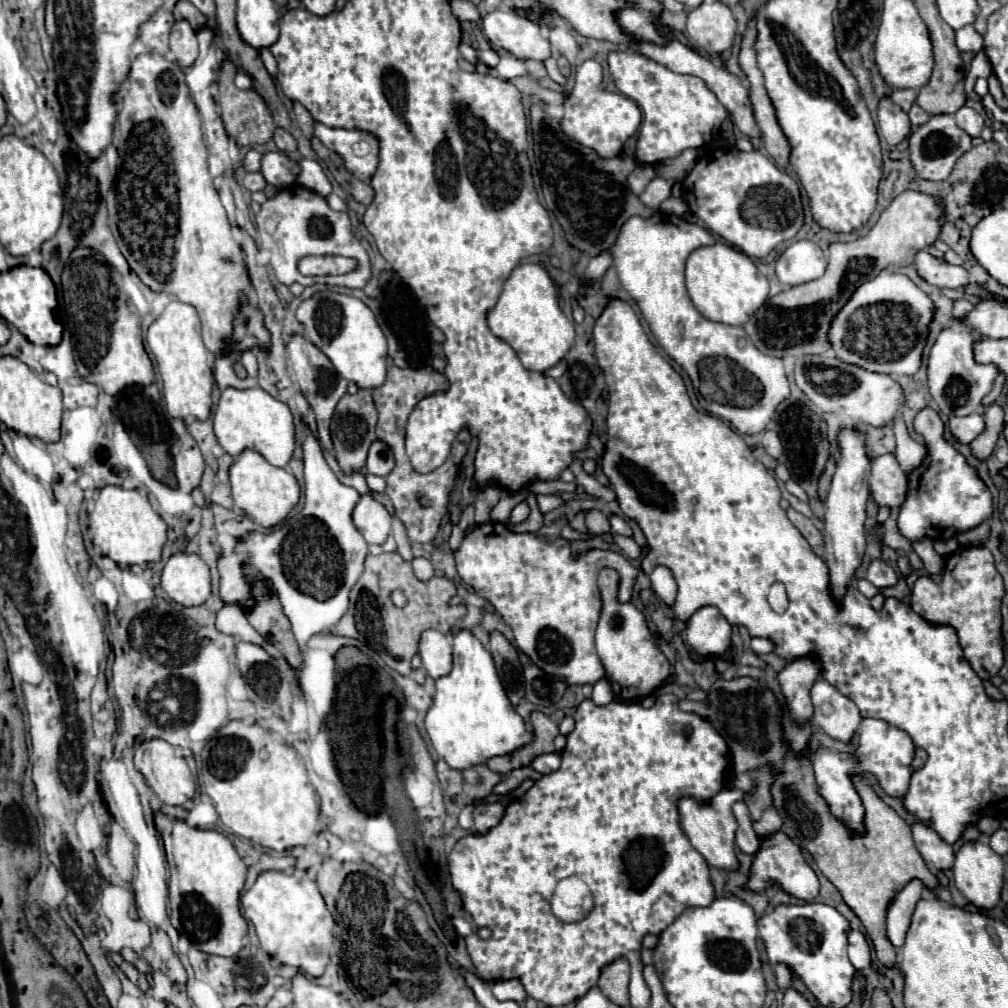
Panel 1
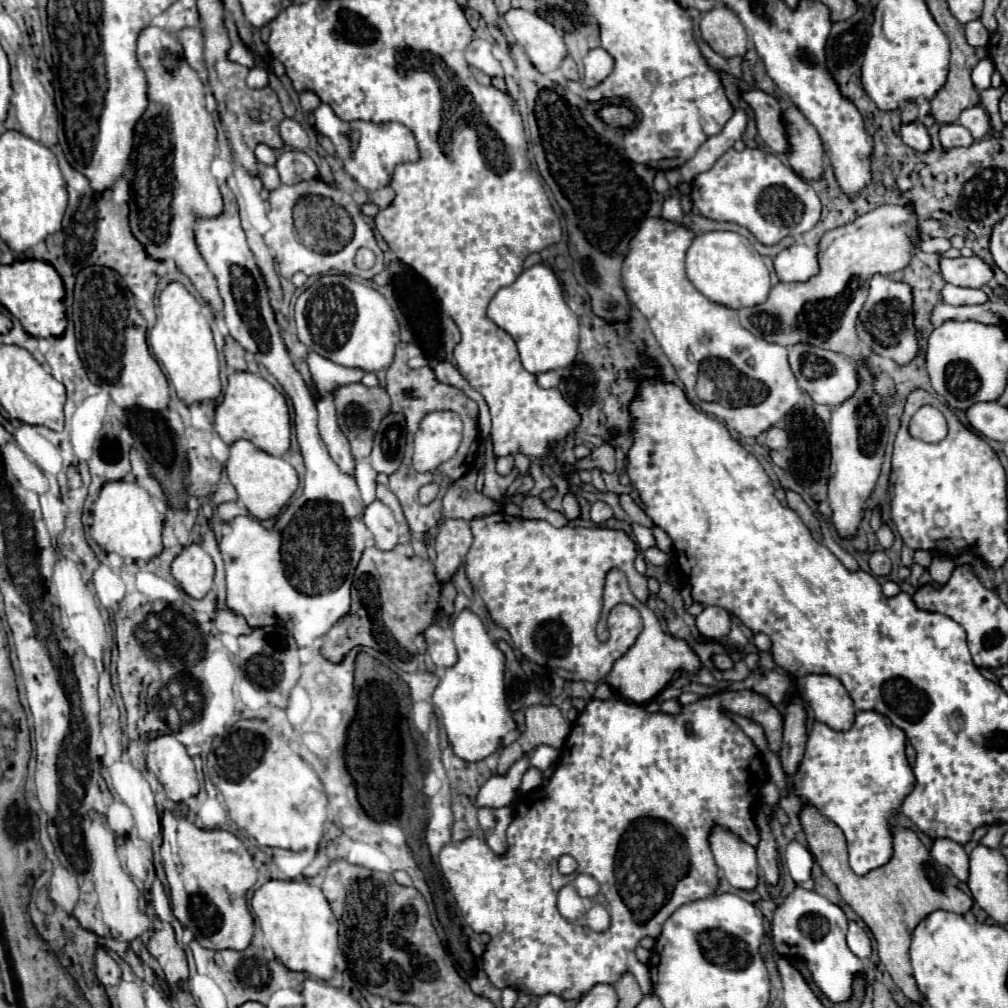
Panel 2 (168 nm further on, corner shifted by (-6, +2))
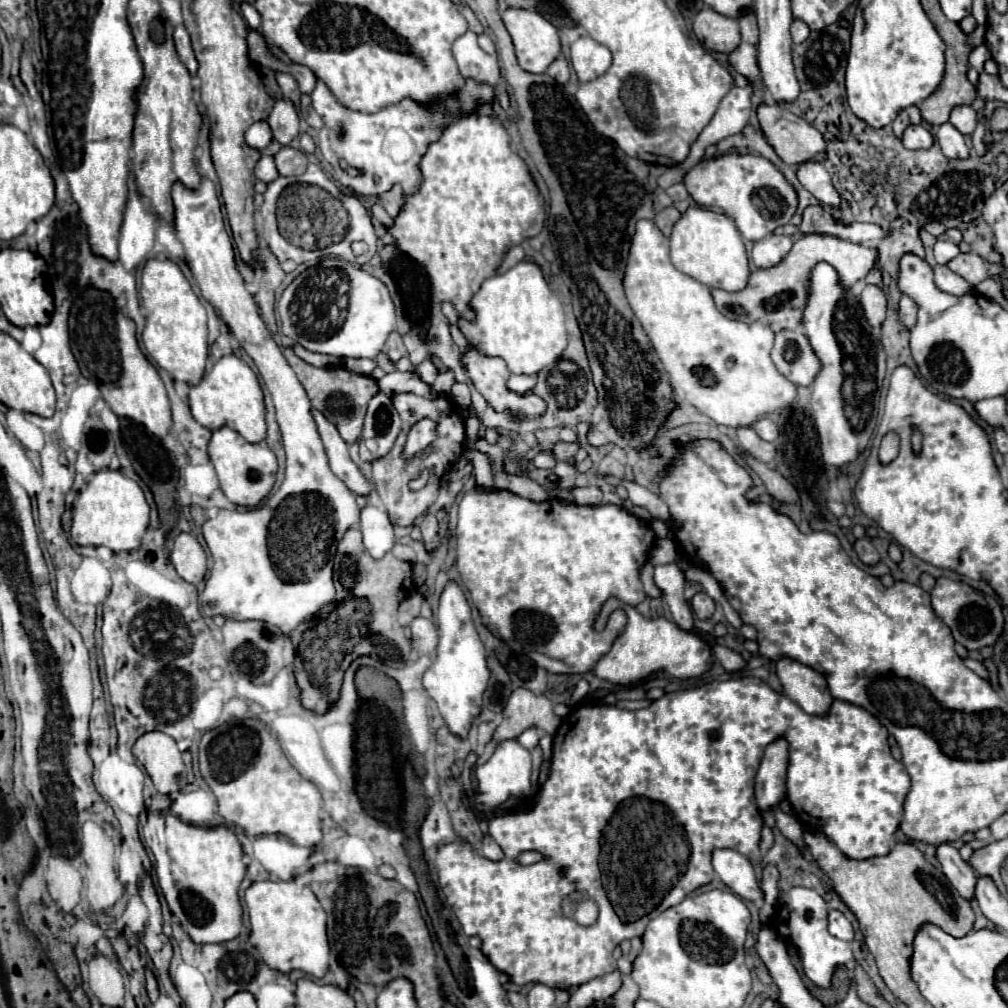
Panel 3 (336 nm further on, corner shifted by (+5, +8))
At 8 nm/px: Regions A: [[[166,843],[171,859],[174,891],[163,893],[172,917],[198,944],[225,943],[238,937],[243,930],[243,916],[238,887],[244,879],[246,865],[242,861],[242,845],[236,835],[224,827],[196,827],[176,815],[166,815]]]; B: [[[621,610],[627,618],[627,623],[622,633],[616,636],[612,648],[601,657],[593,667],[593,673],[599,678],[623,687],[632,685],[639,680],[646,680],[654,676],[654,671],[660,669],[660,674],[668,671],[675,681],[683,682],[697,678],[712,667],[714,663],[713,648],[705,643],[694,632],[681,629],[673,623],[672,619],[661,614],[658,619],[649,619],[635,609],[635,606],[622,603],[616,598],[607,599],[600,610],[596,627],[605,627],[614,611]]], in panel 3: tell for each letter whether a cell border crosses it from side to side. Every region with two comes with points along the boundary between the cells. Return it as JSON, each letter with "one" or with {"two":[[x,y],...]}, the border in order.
{"A":"one","B":"one"}

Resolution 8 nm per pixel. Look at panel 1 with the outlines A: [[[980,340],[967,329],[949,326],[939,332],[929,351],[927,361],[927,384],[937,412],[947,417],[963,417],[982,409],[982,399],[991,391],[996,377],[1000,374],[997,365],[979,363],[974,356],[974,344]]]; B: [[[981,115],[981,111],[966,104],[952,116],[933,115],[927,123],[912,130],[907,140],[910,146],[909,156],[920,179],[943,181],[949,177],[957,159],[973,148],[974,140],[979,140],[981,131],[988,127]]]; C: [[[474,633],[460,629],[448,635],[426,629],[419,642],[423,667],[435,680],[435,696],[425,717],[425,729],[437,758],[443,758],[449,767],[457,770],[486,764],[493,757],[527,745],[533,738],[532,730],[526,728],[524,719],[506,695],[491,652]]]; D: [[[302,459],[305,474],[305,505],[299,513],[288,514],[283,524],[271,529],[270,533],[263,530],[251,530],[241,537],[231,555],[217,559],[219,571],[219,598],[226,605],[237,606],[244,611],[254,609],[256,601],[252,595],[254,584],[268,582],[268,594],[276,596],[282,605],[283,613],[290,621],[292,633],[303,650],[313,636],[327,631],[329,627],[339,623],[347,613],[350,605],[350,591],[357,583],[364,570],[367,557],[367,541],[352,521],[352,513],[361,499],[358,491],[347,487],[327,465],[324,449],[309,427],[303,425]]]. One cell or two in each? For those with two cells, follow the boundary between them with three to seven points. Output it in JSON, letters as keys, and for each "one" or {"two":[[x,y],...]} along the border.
{"A":"one","B":{"two":[[952,115],[954,122],[974,139]]},"C":{"two":[[452,635],[450,670],[435,680]]},"D":"one"}

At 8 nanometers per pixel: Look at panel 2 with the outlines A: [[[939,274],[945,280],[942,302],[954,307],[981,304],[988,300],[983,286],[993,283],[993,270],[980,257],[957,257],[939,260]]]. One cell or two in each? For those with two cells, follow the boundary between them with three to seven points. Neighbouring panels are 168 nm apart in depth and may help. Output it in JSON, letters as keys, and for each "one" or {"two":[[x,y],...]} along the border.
{"A":{"two":[[946,284],[951,283],[956,286],[982,289]]}}

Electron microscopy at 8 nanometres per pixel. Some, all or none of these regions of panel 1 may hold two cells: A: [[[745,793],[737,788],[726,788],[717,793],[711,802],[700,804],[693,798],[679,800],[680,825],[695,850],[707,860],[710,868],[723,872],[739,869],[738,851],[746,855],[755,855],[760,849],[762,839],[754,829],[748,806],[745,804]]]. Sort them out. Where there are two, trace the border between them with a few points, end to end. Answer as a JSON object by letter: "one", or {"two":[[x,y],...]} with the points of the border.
{"A":{"two":[[743,800],[737,800],[731,806],[737,824],[737,851]]}}

